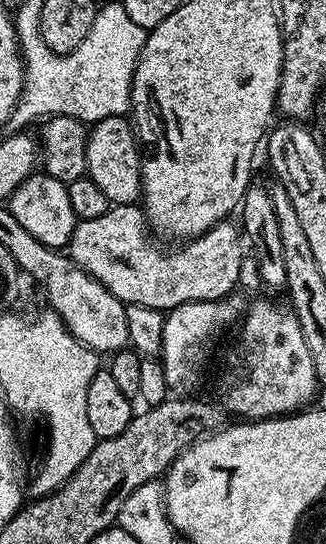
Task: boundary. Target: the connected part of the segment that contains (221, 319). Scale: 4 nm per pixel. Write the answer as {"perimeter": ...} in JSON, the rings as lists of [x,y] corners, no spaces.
{"perimeter":[[[231,293],[224,299],[192,301],[165,312],[166,320],[162,330],[162,353],[160,362],[164,371],[164,381],[175,396],[182,397],[198,383],[202,370],[206,367],[206,354],[214,347],[214,342],[222,335],[229,323],[237,324],[244,314],[244,303]]]}

